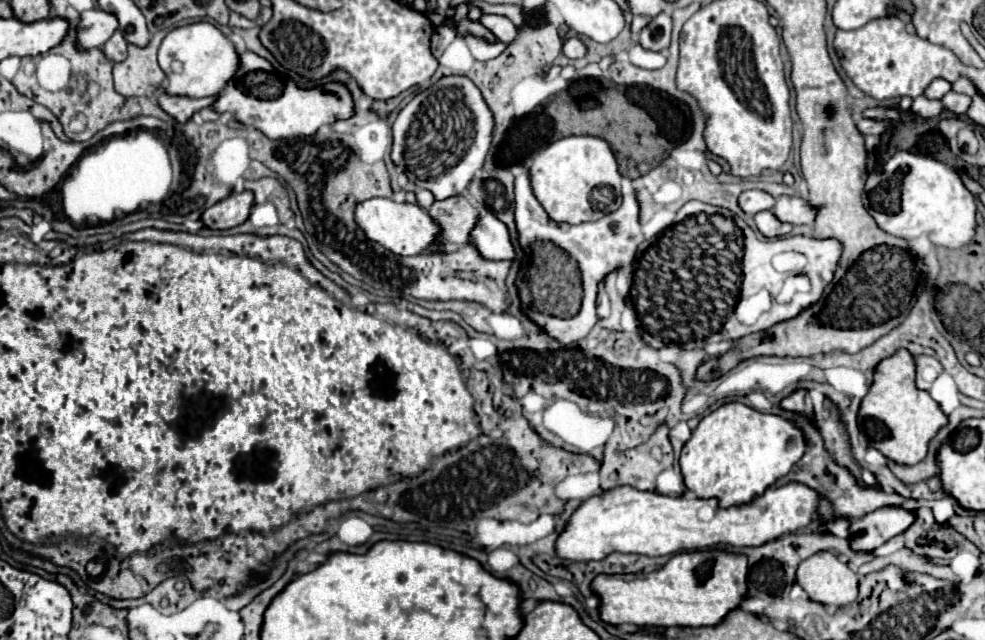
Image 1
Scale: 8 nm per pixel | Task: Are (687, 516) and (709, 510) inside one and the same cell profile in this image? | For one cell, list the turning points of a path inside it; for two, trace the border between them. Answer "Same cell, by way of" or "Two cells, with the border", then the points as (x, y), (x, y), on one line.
Same cell, by way of (701, 503)

